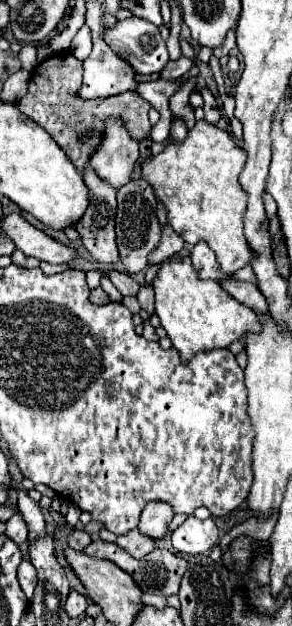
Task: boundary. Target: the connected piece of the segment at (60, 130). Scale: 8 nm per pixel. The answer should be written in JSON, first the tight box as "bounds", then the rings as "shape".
{"bounds":[17,55,151,171],"shape":[[[53,55],[45,63],[37,65],[37,71],[31,77],[25,97],[17,103],[19,111],[31,121],[35,121],[39,127],[43,127],[53,137],[53,141],[67,153],[69,161],[79,171],[83,171],[83,167],[89,163],[89,157],[97,151],[103,139],[105,121],[109,117],[121,119],[135,141],[143,141],[151,133],[151,123],[147,117],[151,105],[139,93],[129,91],[107,99],[85,101],[83,97],[77,97],[77,89],[81,87],[81,73],[83,61],[79,61],[75,55]]]}

